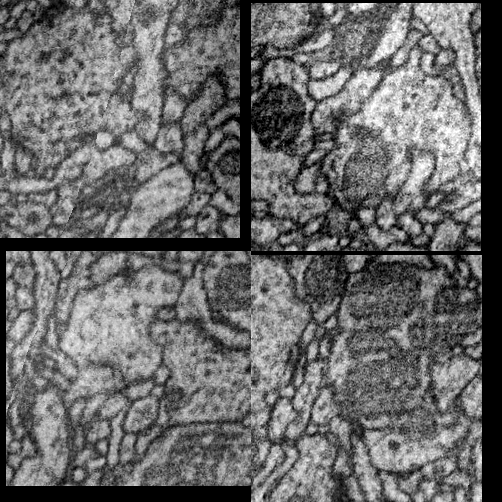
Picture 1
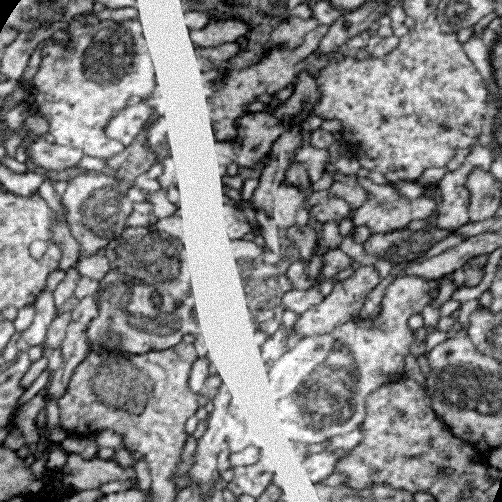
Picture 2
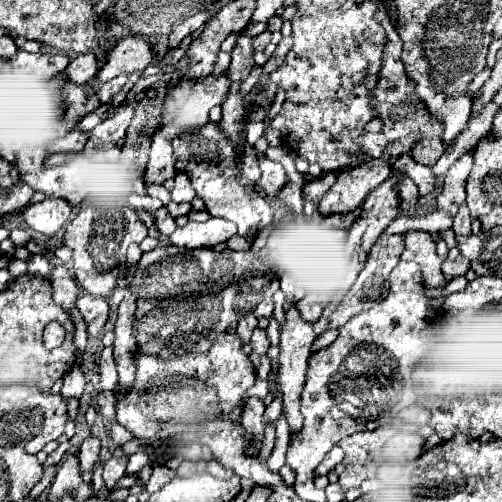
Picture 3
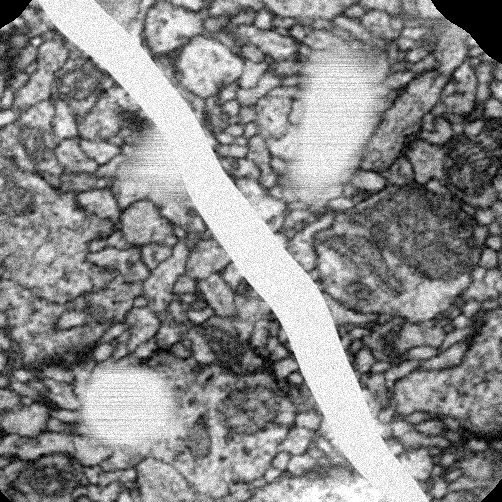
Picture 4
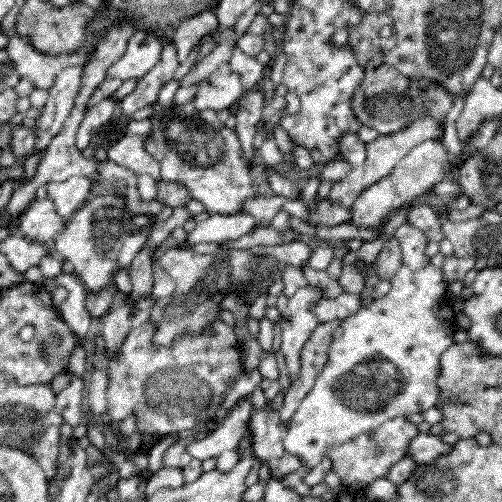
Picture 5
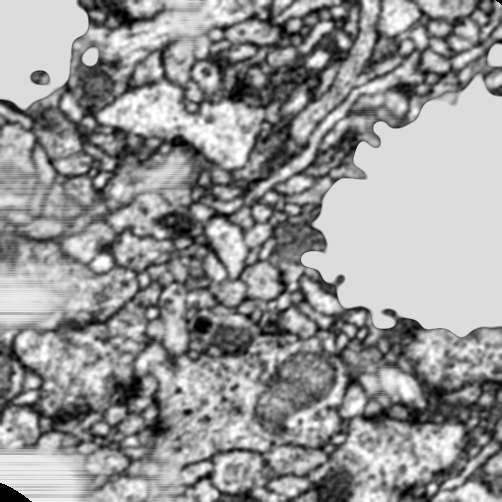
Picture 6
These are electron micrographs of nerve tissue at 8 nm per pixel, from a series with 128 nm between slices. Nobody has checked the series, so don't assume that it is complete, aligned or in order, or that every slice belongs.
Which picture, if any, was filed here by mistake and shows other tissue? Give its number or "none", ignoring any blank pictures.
none

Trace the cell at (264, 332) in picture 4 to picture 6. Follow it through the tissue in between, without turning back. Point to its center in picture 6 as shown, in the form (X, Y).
(293, 321)

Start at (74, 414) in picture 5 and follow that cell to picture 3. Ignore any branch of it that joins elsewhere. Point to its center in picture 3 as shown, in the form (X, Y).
(74, 381)

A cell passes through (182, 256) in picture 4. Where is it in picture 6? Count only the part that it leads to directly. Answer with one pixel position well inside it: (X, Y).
(173, 308)

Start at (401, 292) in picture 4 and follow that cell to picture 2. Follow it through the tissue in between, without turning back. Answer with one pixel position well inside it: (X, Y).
(156, 287)

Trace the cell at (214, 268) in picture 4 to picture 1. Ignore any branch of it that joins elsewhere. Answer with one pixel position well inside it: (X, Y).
(34, 218)

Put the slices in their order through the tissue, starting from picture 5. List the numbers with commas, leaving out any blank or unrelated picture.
5, 3, 2, 1, 6, 4

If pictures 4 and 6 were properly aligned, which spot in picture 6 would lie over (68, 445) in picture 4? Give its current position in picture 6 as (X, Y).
(109, 486)

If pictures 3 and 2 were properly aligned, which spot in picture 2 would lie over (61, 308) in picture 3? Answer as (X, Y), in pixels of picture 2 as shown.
(48, 246)

